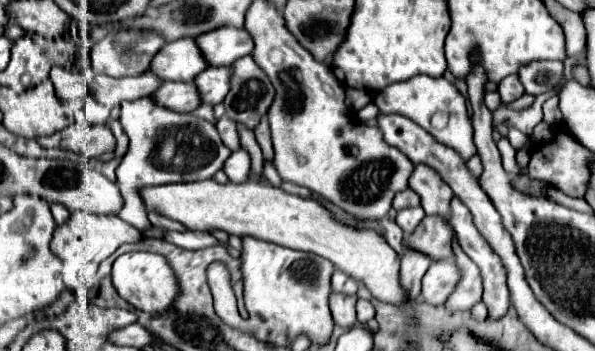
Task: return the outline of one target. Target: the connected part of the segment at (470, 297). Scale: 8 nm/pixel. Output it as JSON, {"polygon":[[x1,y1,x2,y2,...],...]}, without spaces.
{"polygon":[[452,238,454,246,454,260,458,262,458,270,462,272,462,280,458,282,456,290,450,294,446,300,446,310,448,312,462,312,462,310,472,310,474,304,482,300,482,278,478,266,468,258,468,254,462,254,462,248,458,246,458,238]]}

